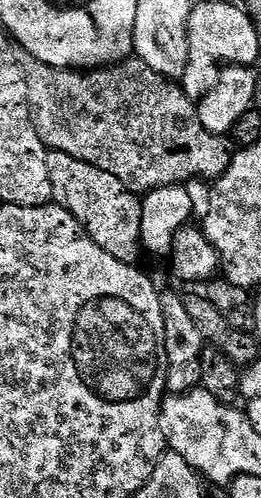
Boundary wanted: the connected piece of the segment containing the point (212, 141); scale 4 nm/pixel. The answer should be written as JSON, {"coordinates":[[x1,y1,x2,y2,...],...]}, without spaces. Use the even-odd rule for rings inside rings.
{"coordinates":[[29,59,24,62,24,66,31,119,35,123,35,131,39,135,41,142,45,144,46,149,54,153,66,153,83,163,91,163,91,167,99,167,103,171,115,175,115,179,119,179,119,183,123,183,138,195,144,195,153,189,167,187,168,185,185,185,186,182,197,178,204,178,209,183,216,182,217,178,223,176,227,171,227,167,233,162,233,153,231,148,229,149,230,142,224,136,207,131,207,127,203,127,203,123,199,123,198,102,192,101,176,80,159,75,159,71,151,71,151,67,147,67,147,63,136,59,126,59,108,67,82,71,80,69,51,67,42,61]]}

